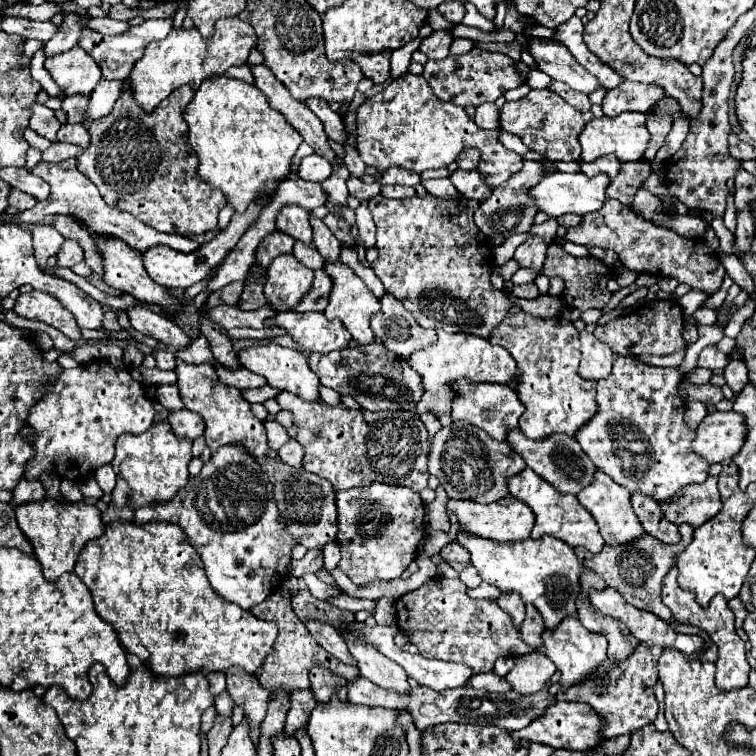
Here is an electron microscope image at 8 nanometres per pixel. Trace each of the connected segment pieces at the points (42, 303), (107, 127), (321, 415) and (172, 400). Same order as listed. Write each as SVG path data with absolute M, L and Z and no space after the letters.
M31 291L31 293L19 295L13 311L17 315L25 317L25 319L43 321L47 325L57 327L69 339L77 341L77 345L85 343L83 337L81 337L81 333L79 333L79 327L75 323L75 317L55 297L51 297L51 295L43 293L43 291Z
M179 87L163 103L159 103L159 107L155 107L151 115L143 115L143 111L135 107L133 99L127 99L127 95L121 95L109 115L95 119L89 125L91 143L77 157L77 169L95 183L95 187L99 189L107 205L131 213L133 217L155 227L157 231L177 233L177 235L187 235L187 237L215 231L217 215L227 203L221 191L207 187L207 183L203 183L203 179L195 175L195 165L199 161L195 159L191 145L187 143L189 129L183 119L187 105L193 101L193 95L195 91L191 87Z
M279 391L275 395L275 401L281 405L281 409L291 411L295 417L295 425L297 425L295 439L305 447L303 467L307 471L313 471L329 479L335 491L361 487L373 481L405 485L413 491L421 491L427 487L427 431L419 415L415 415L413 411L381 411L381 413L365 411L363 413L363 411L347 409L343 405L331 407L327 403L307 403L289 391Z
M159 385L157 387L157 401L167 411L179 411L179 409L183 409L183 401L181 401L179 389L175 385Z

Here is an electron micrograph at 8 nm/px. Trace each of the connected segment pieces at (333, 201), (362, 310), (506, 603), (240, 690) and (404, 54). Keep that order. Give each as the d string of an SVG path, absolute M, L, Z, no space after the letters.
M339 159L339 167L333 167L333 173L327 177L327 181L321 183L323 191L327 193L327 203L325 207L335 213L337 217L341 217L341 207L347 207L347 197L349 197L349 191L347 191L347 181L349 177L349 171L343 163L343 159Z
M333 263L329 265L329 275L333 279L333 289L329 295L329 305L325 309L325 317L329 321L339 319L347 331L353 335L353 341L357 343L357 347L365 347L369 343L375 343L375 333L371 329L371 317L375 313L379 313L379 299L367 289L367 285L343 263Z
M501 595L501 597L497 599L497 603L513 617L515 627L519 627L521 621L525 619L525 605L521 603L519 595Z
M231 667L231 671L225 671L225 675L227 675L227 693L231 695L233 703L243 709L243 715L251 727L249 737L255 745L259 745L261 723L265 719L269 695L259 685L257 677L247 675L245 671L239 671L239 667Z
M419 39L409 41L407 45L403 45L391 53L391 79L399 79L403 73L407 73L407 67L411 63L411 53L417 47L419 47Z

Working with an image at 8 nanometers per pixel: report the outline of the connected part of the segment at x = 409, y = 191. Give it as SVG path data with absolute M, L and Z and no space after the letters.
M421 183L413 185L413 187L405 187L405 185L383 185L381 194L390 199L404 199L407 197L415 197L415 195L427 195L425 187Z

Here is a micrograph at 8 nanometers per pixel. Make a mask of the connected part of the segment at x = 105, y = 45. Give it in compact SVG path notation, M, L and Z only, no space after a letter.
M173 15L171 17L165 17L165 19L147 19L145 23L141 23L137 27L131 27L127 33L115 35L115 37L103 35L103 33L93 31L93 29L83 29L81 31L81 37L79 37L79 47L85 49L97 61L97 65L101 67L101 73L103 73L105 79L125 81L127 75L129 75L129 71L131 71L131 67L133 67L133 63L143 57L145 47L151 41L165 39L171 29L173 29Z

